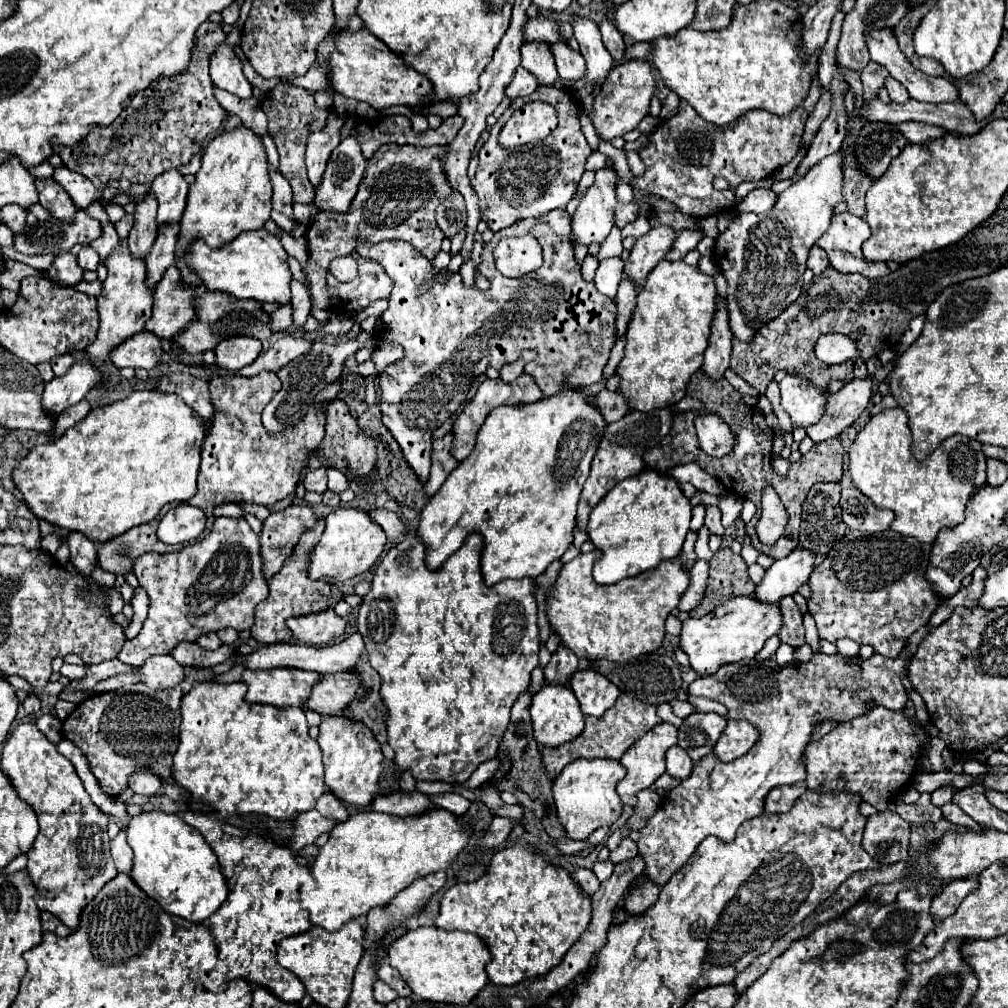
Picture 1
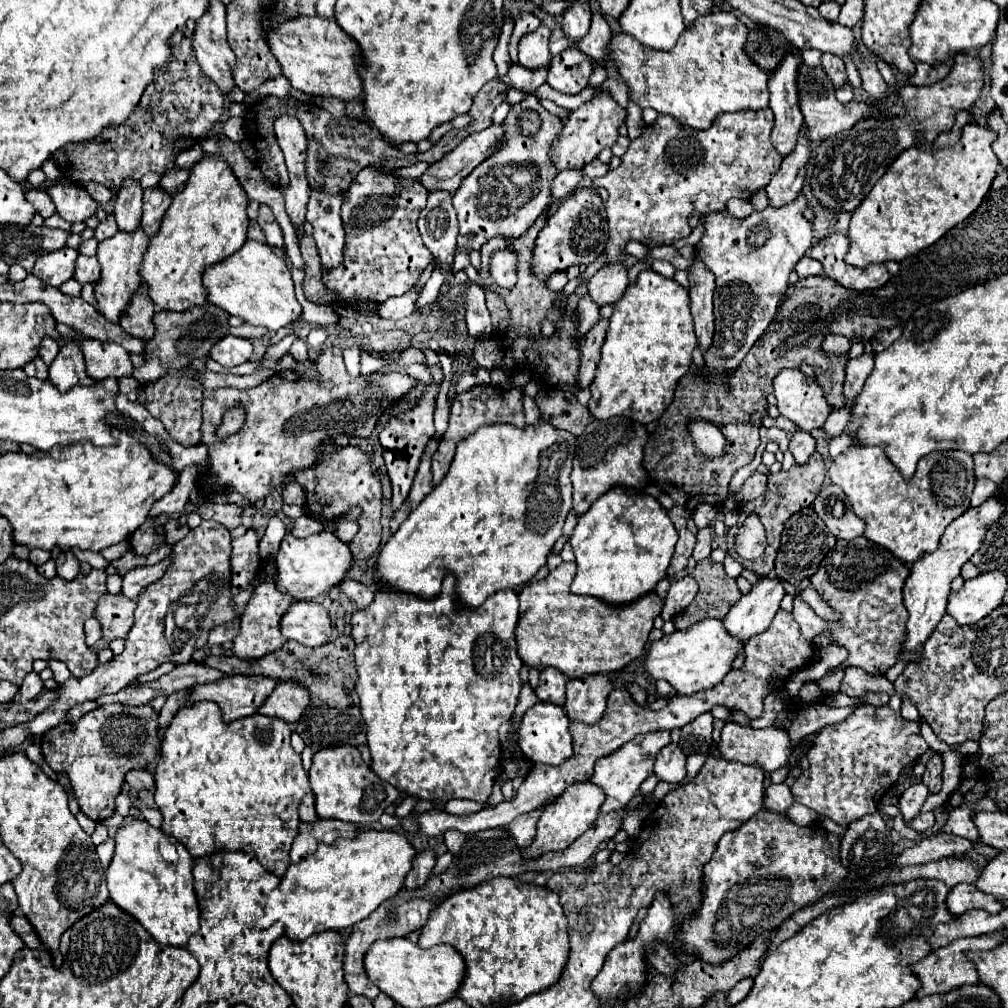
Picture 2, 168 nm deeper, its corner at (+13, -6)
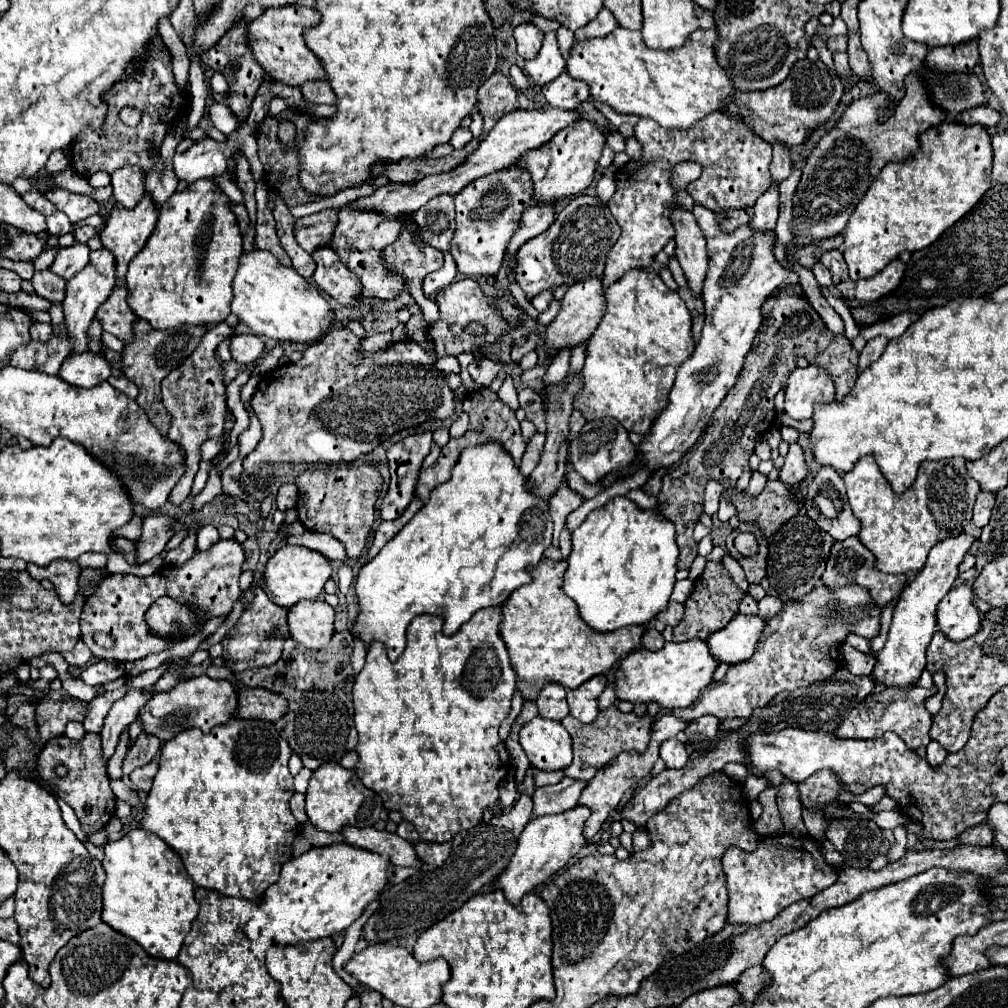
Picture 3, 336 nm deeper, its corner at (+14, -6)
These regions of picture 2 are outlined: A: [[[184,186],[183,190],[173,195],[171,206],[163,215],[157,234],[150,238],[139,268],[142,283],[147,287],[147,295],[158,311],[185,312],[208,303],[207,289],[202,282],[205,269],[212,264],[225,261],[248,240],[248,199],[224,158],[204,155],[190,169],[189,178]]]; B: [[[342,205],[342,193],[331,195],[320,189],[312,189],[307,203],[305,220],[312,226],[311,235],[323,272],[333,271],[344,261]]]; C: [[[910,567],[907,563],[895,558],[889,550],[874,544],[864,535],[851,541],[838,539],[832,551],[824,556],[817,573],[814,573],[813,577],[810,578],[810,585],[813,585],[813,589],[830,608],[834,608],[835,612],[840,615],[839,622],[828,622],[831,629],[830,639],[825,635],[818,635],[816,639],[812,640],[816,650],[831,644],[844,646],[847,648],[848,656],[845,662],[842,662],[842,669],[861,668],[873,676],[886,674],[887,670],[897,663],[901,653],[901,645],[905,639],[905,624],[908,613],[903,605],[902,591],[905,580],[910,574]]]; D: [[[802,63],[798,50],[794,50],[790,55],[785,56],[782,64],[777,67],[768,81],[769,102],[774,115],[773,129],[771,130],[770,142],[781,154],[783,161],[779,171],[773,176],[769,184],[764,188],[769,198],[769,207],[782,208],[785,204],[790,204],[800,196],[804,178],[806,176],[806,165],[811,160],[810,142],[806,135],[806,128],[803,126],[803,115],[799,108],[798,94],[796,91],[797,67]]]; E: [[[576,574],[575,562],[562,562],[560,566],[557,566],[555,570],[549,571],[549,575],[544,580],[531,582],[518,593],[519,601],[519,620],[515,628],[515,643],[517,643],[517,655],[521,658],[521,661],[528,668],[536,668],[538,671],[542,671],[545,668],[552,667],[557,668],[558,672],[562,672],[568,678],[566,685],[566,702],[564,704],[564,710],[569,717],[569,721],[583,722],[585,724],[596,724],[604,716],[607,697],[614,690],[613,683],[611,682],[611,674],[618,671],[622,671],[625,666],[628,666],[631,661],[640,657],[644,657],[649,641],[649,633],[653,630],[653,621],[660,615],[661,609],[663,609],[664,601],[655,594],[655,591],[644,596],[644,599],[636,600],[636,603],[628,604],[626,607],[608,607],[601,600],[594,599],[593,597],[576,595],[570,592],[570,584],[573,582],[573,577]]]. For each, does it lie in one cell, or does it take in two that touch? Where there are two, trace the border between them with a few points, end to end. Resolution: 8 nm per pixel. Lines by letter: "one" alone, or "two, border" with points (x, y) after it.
A: one
B: one
C: one
D: two, border (802, 125), (797, 132), (794, 149), (783, 157)
E: two, border (610, 675), (595, 673), (568, 679)

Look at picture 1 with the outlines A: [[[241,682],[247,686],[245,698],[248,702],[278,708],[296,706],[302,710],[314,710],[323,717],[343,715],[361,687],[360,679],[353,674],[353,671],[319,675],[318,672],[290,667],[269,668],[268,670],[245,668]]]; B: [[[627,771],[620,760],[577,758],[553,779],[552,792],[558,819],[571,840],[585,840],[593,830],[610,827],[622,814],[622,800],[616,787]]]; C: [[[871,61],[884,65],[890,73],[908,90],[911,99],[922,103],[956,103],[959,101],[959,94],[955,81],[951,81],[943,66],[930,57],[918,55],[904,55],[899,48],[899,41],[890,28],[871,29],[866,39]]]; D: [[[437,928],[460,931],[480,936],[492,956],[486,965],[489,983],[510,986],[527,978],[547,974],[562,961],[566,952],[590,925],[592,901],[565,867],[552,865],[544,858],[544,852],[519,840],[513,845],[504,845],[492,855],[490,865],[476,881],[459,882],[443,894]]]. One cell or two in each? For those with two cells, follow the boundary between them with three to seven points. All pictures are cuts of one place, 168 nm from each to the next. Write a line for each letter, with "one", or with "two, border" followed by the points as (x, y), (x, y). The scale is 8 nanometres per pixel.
A: two, border (321, 675), (309, 693), (305, 704), (307, 708)
B: one
C: two, border (909, 56), (909, 63), (923, 73), (944, 75)
D: one

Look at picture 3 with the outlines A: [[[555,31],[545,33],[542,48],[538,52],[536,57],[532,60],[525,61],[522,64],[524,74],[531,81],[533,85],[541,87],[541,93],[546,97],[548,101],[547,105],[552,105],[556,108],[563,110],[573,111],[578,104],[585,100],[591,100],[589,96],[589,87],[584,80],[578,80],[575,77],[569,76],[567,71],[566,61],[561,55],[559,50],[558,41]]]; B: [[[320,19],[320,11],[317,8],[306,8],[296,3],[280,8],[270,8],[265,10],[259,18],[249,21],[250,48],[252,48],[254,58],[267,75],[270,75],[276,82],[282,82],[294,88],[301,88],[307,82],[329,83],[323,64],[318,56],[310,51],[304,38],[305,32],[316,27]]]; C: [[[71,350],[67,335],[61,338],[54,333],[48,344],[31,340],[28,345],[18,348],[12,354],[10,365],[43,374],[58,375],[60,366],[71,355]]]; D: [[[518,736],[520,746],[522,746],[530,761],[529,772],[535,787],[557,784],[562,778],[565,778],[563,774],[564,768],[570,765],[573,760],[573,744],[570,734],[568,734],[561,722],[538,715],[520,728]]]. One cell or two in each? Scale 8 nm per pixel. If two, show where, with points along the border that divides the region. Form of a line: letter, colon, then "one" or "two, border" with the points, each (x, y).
A: two, border (566, 69), (553, 79), (541, 87)
B: one
C: one
D: two, border (531, 767), (537, 767), (543, 771), (562, 771)

